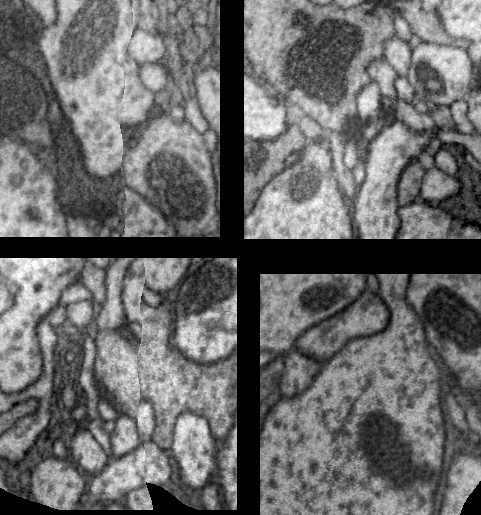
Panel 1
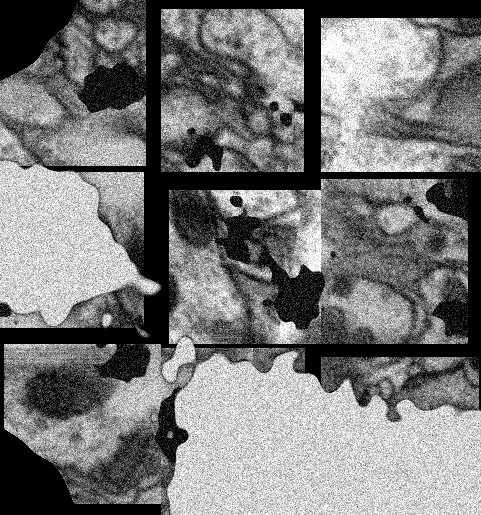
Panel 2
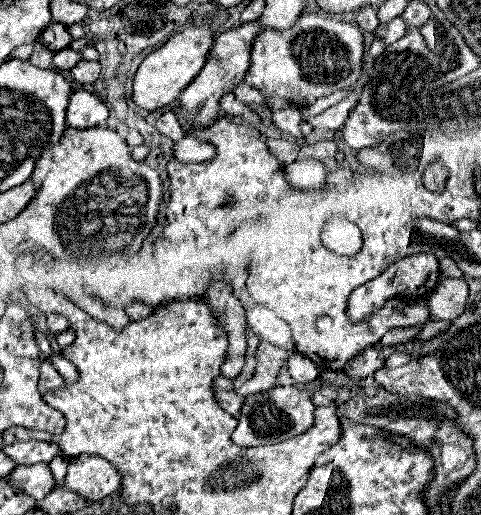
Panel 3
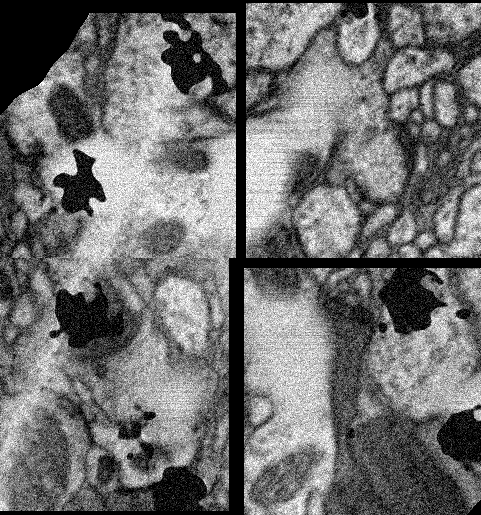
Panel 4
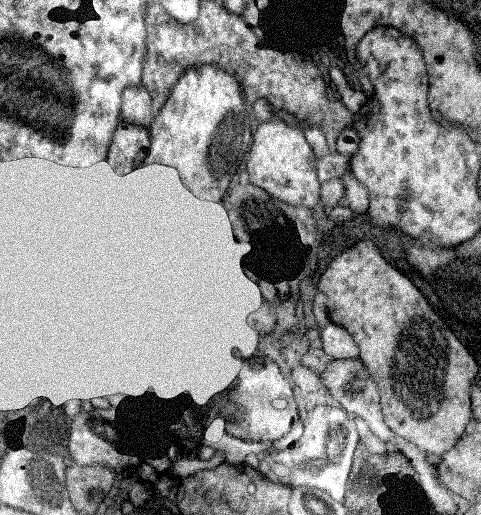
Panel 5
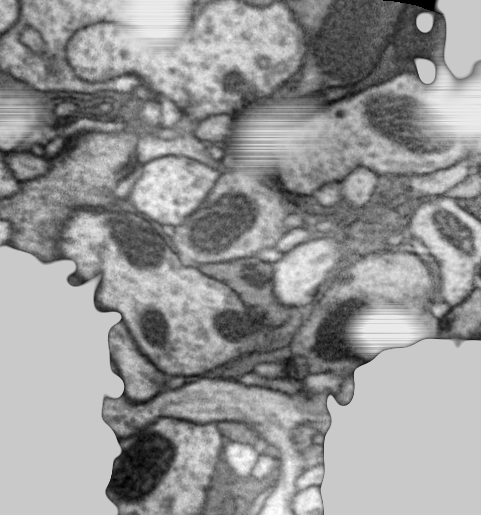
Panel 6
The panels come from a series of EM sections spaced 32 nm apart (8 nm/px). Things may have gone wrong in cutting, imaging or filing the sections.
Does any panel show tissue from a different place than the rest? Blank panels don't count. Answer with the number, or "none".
3

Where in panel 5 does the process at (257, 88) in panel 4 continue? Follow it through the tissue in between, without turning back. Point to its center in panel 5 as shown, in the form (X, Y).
(137, 102)

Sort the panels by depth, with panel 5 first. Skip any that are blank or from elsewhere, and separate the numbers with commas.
5, 2, 6, 1, 4

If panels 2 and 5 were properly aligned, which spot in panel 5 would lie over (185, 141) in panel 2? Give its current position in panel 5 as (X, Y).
(281, 111)

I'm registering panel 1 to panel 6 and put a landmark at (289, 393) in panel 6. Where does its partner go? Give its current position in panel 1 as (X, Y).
(374, 134)

